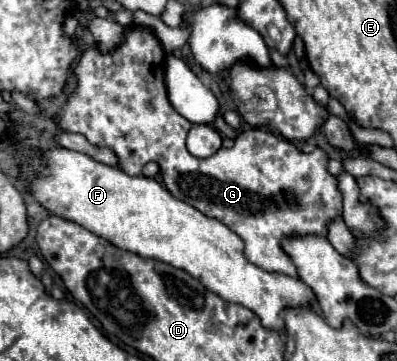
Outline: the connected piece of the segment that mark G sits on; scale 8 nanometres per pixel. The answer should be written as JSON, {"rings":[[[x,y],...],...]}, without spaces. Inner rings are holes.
{"rings":[[[130,24],[126,28],[126,40],[112,52],[104,54],[96,46],[86,46],[74,68],[78,88],[64,104],[62,116],[56,124],[66,132],[84,134],[96,146],[110,146],[118,154],[120,168],[132,176],[140,176],[146,162],[158,162],[168,192],[236,232],[244,240],[244,254],[252,264],[266,272],[296,278],[298,270],[294,268],[290,256],[286,256],[282,242],[312,234],[326,238],[330,224],[342,216],[342,192],[338,188],[338,180],[328,172],[328,154],[322,148],[316,148],[312,154],[304,154],[282,136],[260,128],[248,128],[236,136],[232,148],[220,148],[210,158],[194,158],[186,150],[186,134],[192,124],[168,102],[164,70],[166,54],[160,40],[150,28],[142,28],[138,24]]]}

